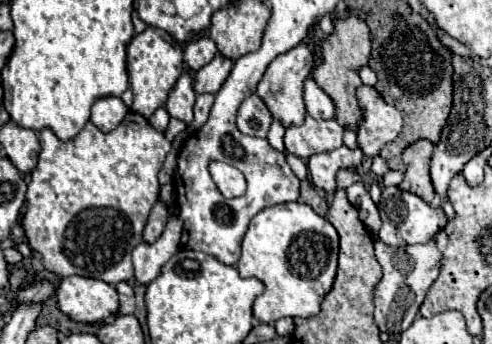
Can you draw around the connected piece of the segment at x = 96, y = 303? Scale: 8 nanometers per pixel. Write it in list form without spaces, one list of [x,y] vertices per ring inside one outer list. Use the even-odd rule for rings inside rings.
[[[65,277],[57,289],[59,309],[79,323],[95,323],[119,311],[119,293],[113,285],[91,277]]]

